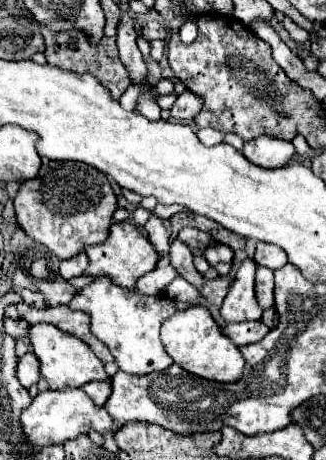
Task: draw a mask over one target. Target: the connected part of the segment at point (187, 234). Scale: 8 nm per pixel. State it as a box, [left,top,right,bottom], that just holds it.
[177,228,211,250]

